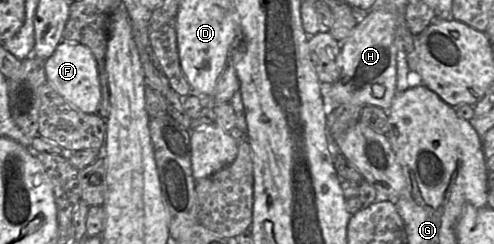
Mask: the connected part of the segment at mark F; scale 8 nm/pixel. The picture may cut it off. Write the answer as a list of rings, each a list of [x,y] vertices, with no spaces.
[[[62,40],[51,57],[45,60],[47,82],[70,104],[86,114],[97,114],[101,101],[101,86],[96,59],[91,50],[78,41]]]

